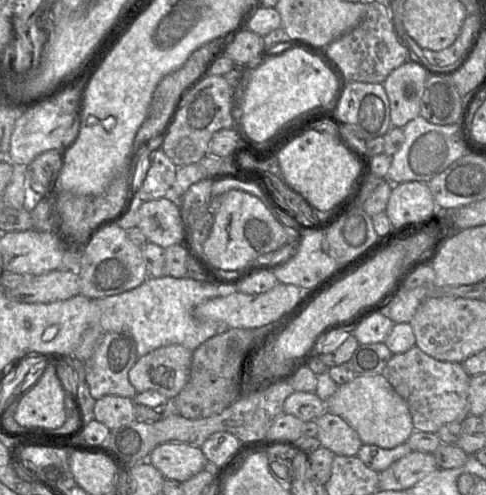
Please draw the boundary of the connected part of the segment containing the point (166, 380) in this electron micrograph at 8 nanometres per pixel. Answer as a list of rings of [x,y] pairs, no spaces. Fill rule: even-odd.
[[[178,344],[159,347],[138,357],[129,370],[128,378],[137,393],[155,390],[167,399],[175,398],[189,380],[192,351]]]

